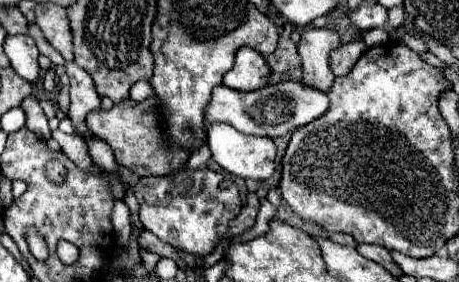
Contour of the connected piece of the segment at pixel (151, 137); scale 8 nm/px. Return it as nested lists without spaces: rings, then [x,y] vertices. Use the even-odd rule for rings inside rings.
[[[131,98],[121,100],[111,110],[95,110],[87,116],[87,128],[105,140],[113,152],[119,166],[125,166],[133,170],[137,176],[167,176],[175,170],[179,170],[189,154],[175,148],[165,148],[165,138],[159,128],[159,114],[157,114],[157,100],[147,98],[143,102],[133,102]]]

